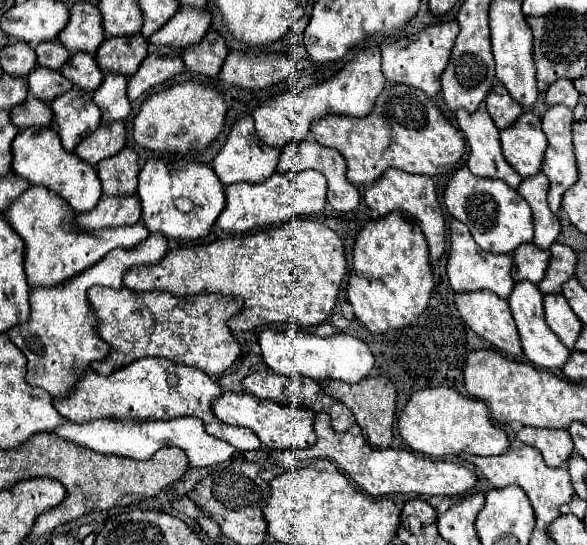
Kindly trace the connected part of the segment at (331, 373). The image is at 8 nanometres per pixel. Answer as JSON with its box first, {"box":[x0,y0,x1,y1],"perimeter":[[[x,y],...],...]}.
{"box":[259,328,375,384],"perimeter":[[[265,328],[259,334],[259,346],[263,362],[277,374],[303,374],[313,380],[341,380],[347,384],[357,384],[359,380],[367,378],[375,358],[369,350],[369,346],[349,334],[335,334],[331,338],[319,338],[311,332],[299,330],[299,328]]]}

